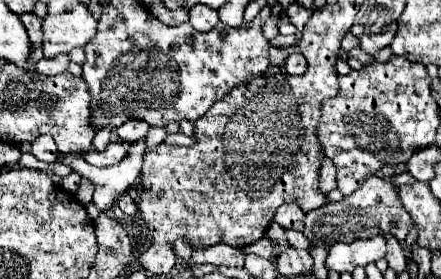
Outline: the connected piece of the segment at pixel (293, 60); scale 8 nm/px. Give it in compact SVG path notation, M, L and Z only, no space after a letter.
M290 54L286 58L286 64L284 64L286 72L292 74L292 76L302 76L306 72L306 66L308 66L308 62L302 54Z

